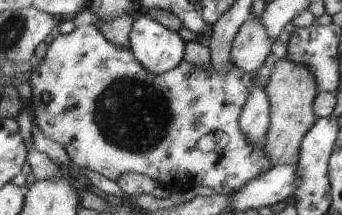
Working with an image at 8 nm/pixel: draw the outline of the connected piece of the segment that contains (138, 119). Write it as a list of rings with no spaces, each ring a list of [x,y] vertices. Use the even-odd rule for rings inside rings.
[[[92,23],[78,26],[69,34],[58,34],[29,75],[32,79],[28,81],[32,81],[34,89],[34,121],[42,129],[41,133],[63,145],[77,167],[96,171],[112,181],[118,181],[126,173],[136,173],[151,177],[170,190],[183,187],[190,191],[206,186],[220,195],[233,195],[274,167],[264,145],[250,141],[242,131],[242,110],[254,89],[255,75],[238,67],[222,73],[212,65],[204,69],[182,62],[173,70],[156,75],[136,59],[130,46],[114,45],[101,28]],[[216,133],[226,133],[225,148],[206,153],[196,147],[202,137]]]

